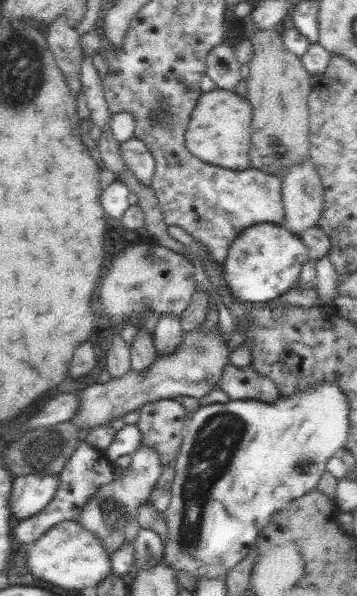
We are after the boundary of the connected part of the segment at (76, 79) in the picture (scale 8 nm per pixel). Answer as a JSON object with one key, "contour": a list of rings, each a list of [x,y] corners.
{"contour":[[[59,17],[47,29],[48,51],[53,53],[61,73],[67,79],[71,95],[75,96],[82,88],[80,70],[84,58],[80,37],[79,33],[68,23],[65,17]]]}

